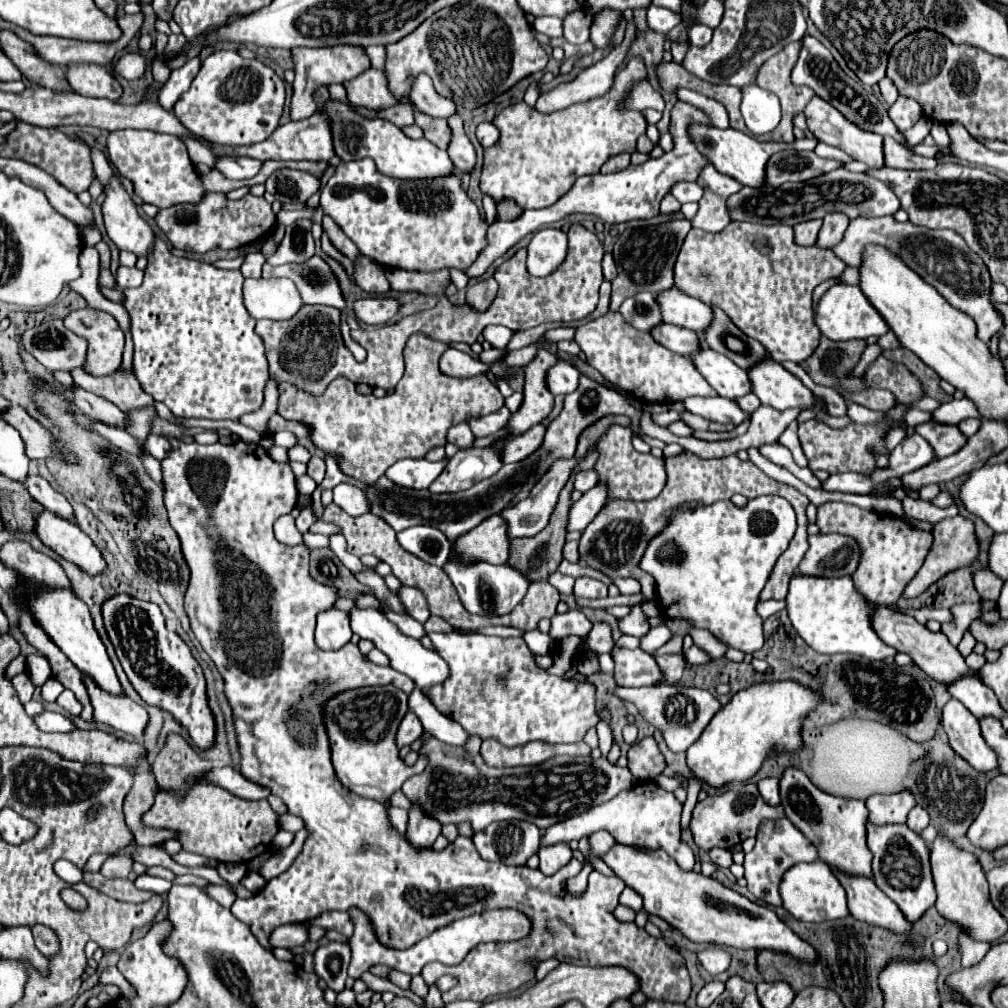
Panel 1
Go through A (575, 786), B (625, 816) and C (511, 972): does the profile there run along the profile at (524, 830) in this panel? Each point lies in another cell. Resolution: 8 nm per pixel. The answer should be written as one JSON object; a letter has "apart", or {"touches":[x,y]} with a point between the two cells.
{"A":{"touches":[509,819]},"B":{"touches":[539,839]},"C":{"touches":[490,860]}}

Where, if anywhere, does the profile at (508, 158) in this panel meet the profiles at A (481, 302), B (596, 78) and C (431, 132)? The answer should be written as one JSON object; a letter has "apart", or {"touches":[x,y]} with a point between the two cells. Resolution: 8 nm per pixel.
{"A":"apart","B":{"touches":[579,101]},"C":"apart"}

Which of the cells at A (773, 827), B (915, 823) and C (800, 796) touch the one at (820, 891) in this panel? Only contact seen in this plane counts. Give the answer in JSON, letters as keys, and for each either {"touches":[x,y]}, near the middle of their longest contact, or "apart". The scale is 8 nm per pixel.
{"A":{"touches":[784,874]},"B":"apart","C":{"touches":[825,862]}}

